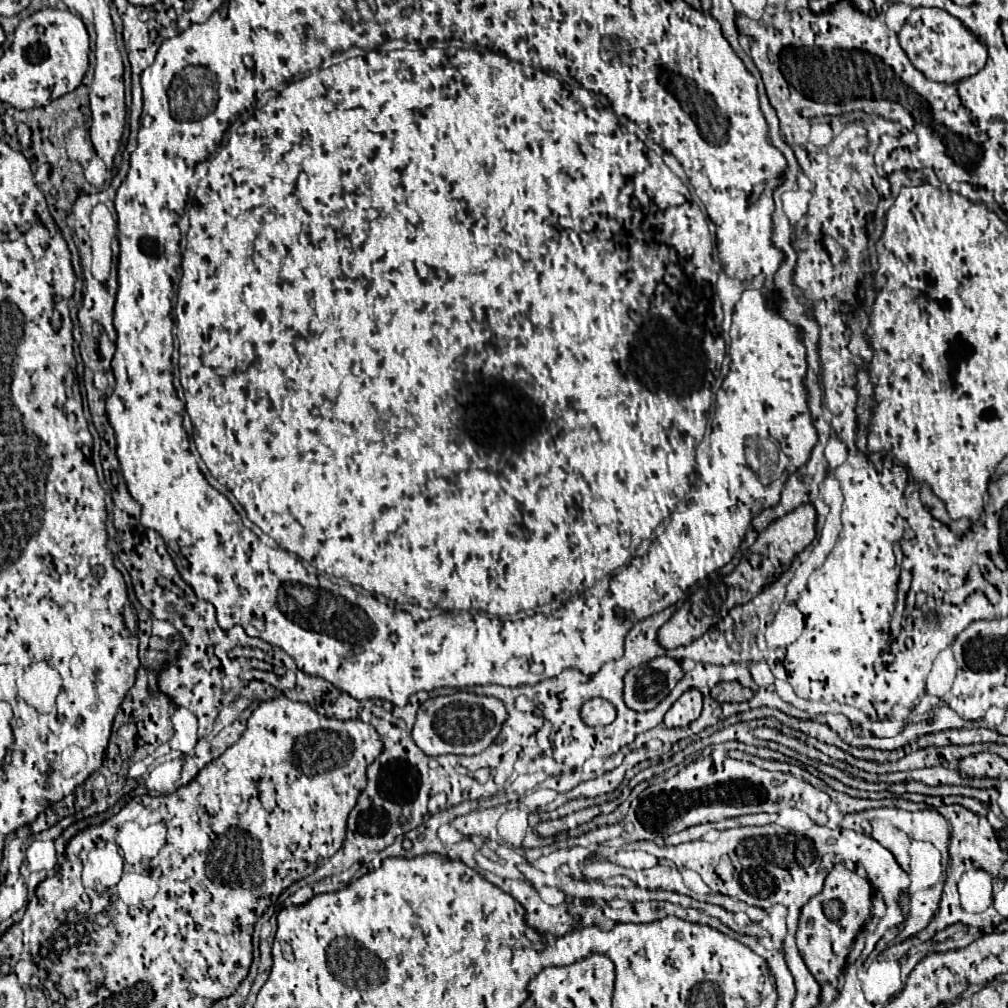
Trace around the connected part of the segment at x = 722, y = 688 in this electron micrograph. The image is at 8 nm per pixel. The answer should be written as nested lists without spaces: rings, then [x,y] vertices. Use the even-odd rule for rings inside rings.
[[[720,682],[710,690],[710,696],[716,702],[748,702],[754,694],[740,682]]]

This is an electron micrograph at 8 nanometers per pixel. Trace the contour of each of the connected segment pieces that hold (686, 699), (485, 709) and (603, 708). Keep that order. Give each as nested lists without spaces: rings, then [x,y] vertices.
[[[688,690],[666,712],[664,726],[666,728],[688,726],[690,722],[694,722],[700,716],[700,712],[702,712],[702,694],[698,690]]]
[[[460,690],[450,696],[430,698],[420,706],[412,728],[412,740],[428,756],[478,754],[494,742],[504,720],[506,720],[506,710],[500,700]]]
[[[590,698],[584,702],[584,706],[580,708],[580,718],[588,724],[588,726],[606,726],[612,724],[616,718],[616,710],[614,706],[604,700],[604,698]]]

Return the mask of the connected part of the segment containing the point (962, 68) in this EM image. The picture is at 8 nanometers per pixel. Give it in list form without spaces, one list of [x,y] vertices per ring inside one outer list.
[[[914,8],[898,38],[910,62],[936,82],[954,84],[962,78],[968,78],[980,72],[988,58],[986,46],[958,18],[940,8]]]

